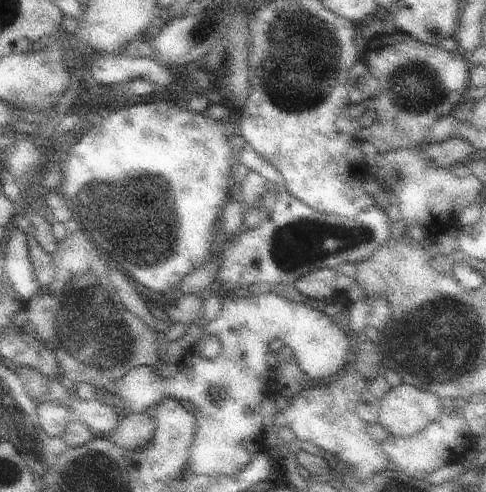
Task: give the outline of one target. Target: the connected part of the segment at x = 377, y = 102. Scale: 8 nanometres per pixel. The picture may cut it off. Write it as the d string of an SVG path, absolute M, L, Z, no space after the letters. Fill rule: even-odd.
M399 30L391 36L375 36L365 42L363 62L369 74L379 82L379 94L361 104L353 104L349 118L359 128L359 118L363 112L375 112L377 120L371 128L359 128L359 142L367 140L375 146L377 154L389 150L411 150L423 148L431 130L439 118L445 118L461 102L467 100L465 92L469 90L469 62L463 52L451 54L439 46L429 46L413 36L401 34Z

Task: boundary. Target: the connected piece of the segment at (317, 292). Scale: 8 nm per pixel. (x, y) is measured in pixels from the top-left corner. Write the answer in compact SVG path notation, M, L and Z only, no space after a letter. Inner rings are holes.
M315 270L301 276L293 286L313 300L329 300L337 294L337 274L335 270Z

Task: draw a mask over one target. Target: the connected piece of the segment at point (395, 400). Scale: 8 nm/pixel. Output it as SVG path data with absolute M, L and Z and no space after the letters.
M401 384L391 388L389 394L381 400L379 424L385 426L391 436L413 438L429 422L435 422L441 412L441 398L437 398L433 392Z

